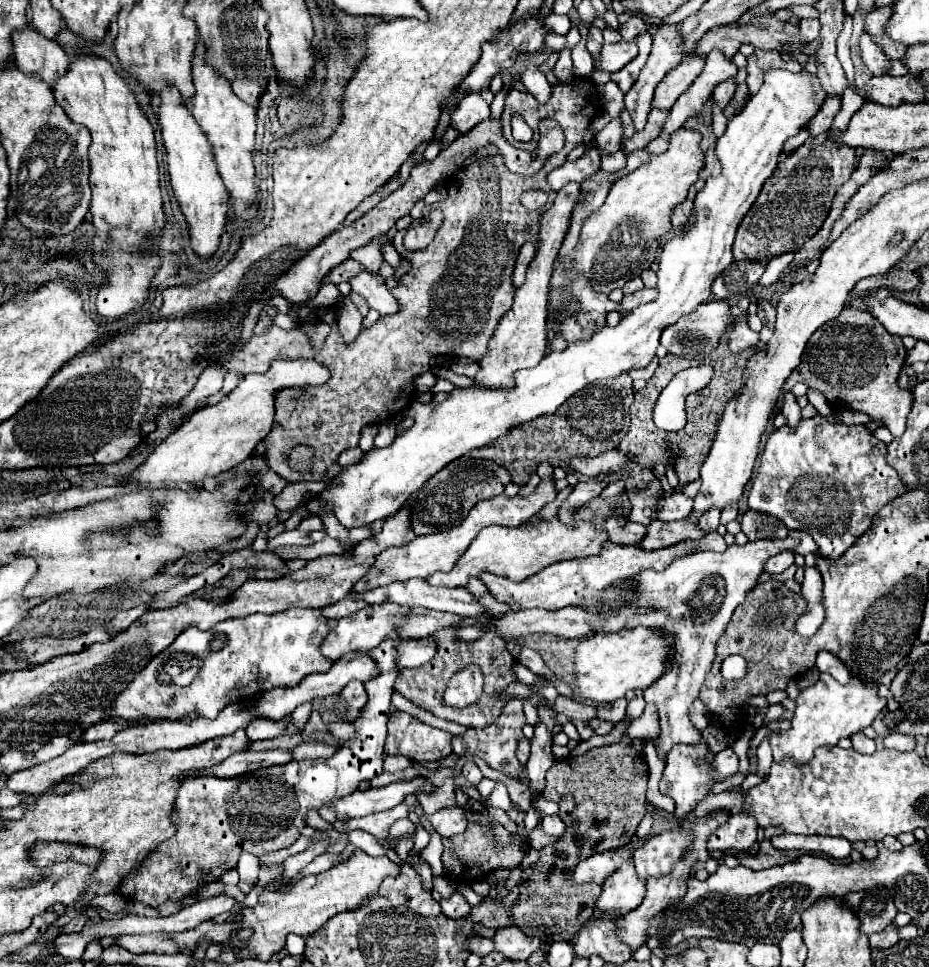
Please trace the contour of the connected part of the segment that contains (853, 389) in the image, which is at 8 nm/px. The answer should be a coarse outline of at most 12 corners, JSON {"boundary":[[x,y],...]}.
{"boundary":[[847,306],[809,338],[787,378],[835,412],[901,436],[913,402],[897,384],[907,350]]}

